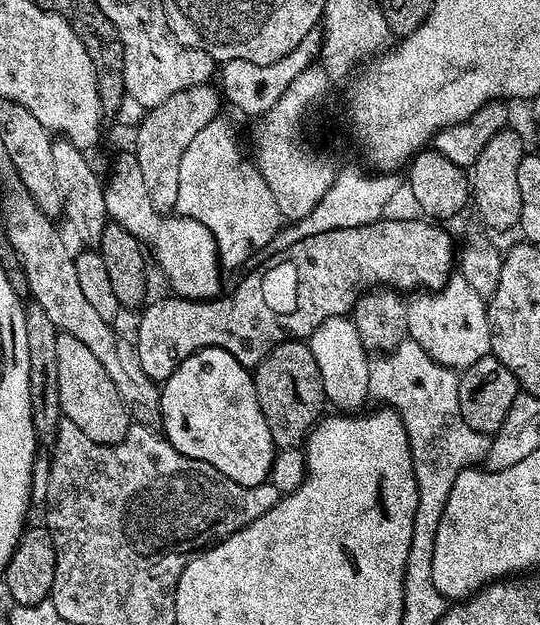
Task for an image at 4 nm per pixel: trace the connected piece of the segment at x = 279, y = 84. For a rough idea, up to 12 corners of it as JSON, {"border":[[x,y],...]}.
{"border":[[320,28],[275,61],[232,57],[221,89],[261,117],[322,52]]}

